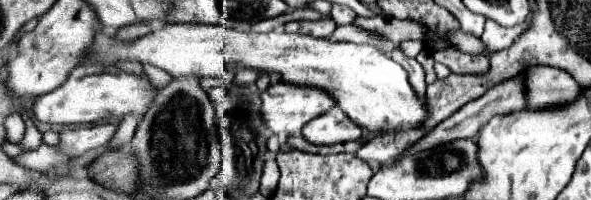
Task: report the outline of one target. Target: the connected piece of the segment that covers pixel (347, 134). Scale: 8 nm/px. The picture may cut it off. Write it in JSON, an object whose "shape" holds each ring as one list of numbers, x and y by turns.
{"shape":[[337,107,329,109,329,113,309,121,309,125,305,125,305,129,303,129,303,137,315,145,335,145,335,143,355,141,361,135,363,135,363,129,357,123,353,123]]}

